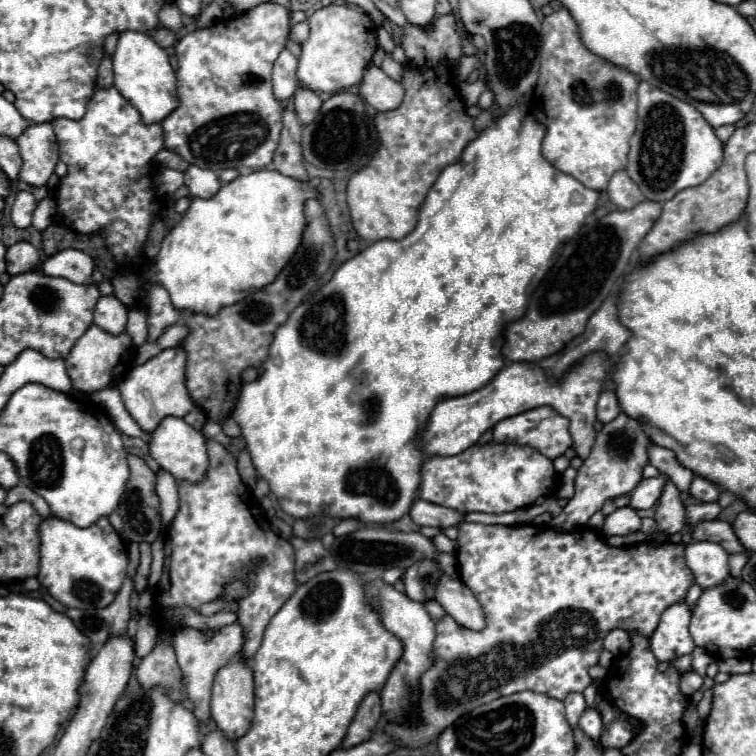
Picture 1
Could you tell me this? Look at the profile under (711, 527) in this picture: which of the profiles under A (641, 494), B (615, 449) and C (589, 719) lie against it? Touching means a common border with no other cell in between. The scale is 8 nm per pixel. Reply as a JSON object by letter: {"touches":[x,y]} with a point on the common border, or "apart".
{"A":"apart","B":"apart","C":"apart"}

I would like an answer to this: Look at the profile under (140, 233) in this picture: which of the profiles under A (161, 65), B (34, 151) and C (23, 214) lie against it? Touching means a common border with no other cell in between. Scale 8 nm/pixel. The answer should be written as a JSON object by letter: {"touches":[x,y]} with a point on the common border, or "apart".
{"A":{"touches":[134,107]},"B":{"touches":[56,139]},"C":"apart"}

